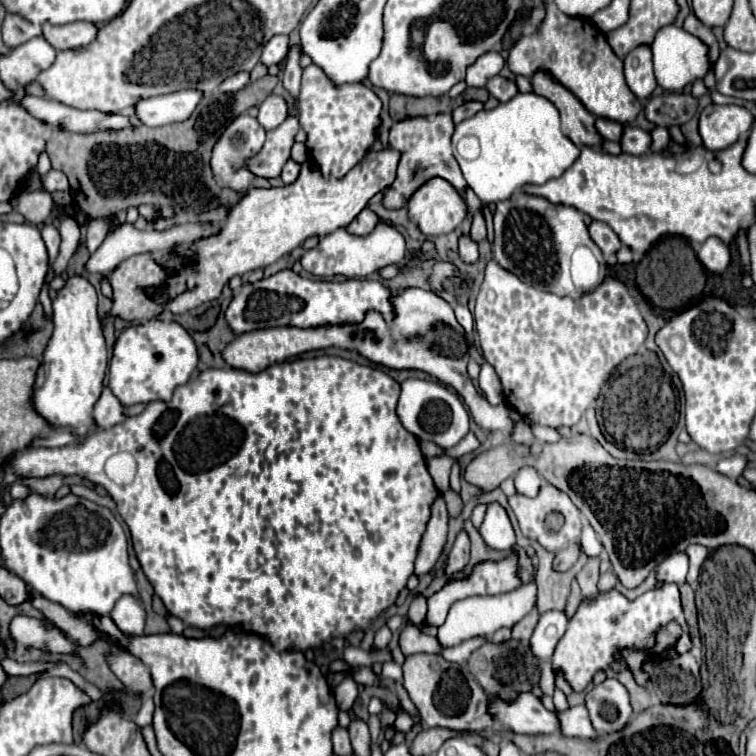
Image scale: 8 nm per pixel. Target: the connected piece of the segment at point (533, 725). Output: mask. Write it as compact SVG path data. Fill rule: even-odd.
M519 694L513 702L493 700L489 712L501 720L501 724L519 734L553 734L559 732L557 714L549 712L541 700L531 694Z

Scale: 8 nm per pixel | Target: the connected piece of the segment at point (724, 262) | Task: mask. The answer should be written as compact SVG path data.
M717 238L705 240L697 250L697 258L705 266L705 270L709 270L709 274L713 274L713 276L721 274L729 266L729 260L731 260L729 248Z

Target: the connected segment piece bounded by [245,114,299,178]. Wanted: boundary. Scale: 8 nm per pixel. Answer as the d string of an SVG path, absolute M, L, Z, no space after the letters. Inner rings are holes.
M289 114L281 126L267 132L263 148L253 158L249 158L249 162L245 162L245 168L259 178L277 178L281 174L281 168L289 160L297 130L299 120L295 114Z

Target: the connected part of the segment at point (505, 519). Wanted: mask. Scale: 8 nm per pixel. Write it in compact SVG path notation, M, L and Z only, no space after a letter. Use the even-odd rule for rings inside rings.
M499 504L487 506L479 534L491 550L509 550L515 544L515 532L509 522L509 516Z

